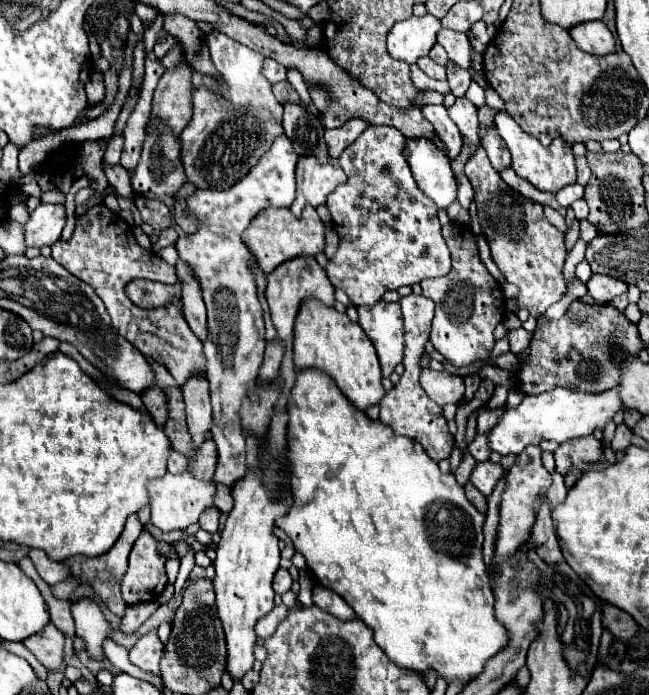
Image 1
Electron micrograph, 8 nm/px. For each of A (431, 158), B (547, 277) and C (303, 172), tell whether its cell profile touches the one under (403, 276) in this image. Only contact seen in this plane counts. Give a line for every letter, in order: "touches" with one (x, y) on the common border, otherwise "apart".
A: touches (415, 179)
B: apart
C: touches (339, 185)

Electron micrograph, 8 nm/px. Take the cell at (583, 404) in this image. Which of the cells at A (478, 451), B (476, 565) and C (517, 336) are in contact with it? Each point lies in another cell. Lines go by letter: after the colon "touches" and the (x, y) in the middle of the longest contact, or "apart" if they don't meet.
A: touches (487, 442)
B: apart
C: apart

